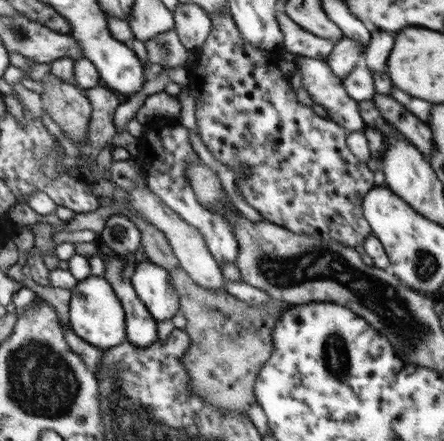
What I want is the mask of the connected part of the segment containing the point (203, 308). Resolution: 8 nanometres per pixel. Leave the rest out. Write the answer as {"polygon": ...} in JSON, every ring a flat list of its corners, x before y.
{"polygon":[[127,214,126,215,136,226,137,229,141,232,142,235,142,247,145,250,145,255,148,257,149,262,153,262,155,265,162,267,167,270,169,274,171,283,173,287,177,290,179,296,179,305,180,310,185,314,185,319,187,321,186,327,184,330,188,333,190,337,190,346,186,351,183,357,184,366,187,368,189,375,192,379,192,389,196,394,199,394,207,403,212,406,217,406,222,414,228,414,229,412,239,412,241,415,249,415,249,407,252,407,256,403,256,397,254,394,254,383,256,382,257,376,260,373,260,369,264,366,264,363,270,358,273,344,272,344,272,330,275,329,275,321,279,319,280,315,284,313,285,310,288,310,293,304,286,304,277,300,270,298,270,301,266,305,258,305,255,307,252,304,245,303,244,300,237,300,235,296,229,294,225,291,209,291,204,287,201,287,200,284,197,284,195,280,180,266,180,260,177,259,175,252,172,250,171,244,168,242,168,236,164,234,161,230,158,230,152,223,146,222,146,219,143,216,138,216,137,214]]}

